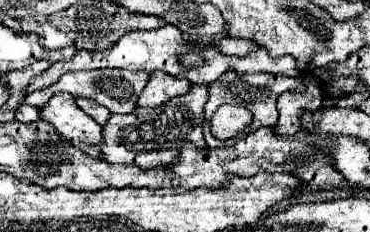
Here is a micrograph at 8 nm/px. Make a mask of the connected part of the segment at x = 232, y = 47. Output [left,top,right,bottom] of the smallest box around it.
[210,37,260,57]

